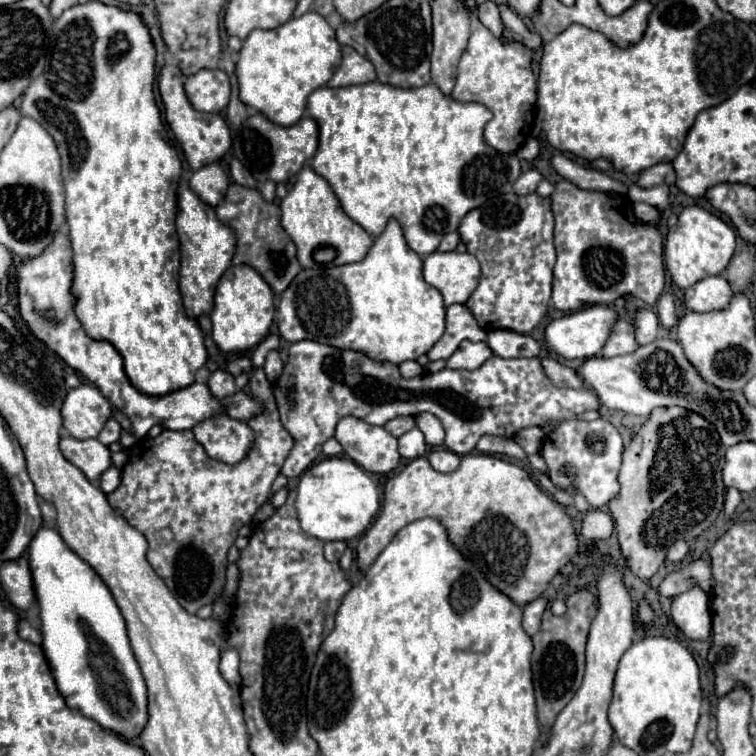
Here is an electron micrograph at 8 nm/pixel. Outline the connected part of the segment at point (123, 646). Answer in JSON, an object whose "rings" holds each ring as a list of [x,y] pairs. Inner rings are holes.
{"rings":[[[41,527],[35,533],[27,553],[33,575],[33,589],[39,605],[43,635],[41,647],[55,675],[59,693],[65,697],[65,703],[69,707],[79,709],[85,717],[95,719],[97,723],[105,723],[103,725],[105,729],[115,731],[117,735],[123,735],[127,739],[137,737],[147,721],[147,687],[127,639],[125,619],[121,617],[121,611],[117,609],[113,595],[109,593],[107,585],[101,581],[97,571],[89,563],[85,563],[79,555],[75,555],[65,545],[61,535],[49,527]]]}

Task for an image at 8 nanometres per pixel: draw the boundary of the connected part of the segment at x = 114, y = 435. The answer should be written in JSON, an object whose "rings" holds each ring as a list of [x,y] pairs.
{"rings":[[[109,419],[107,423],[105,423],[105,427],[103,427],[103,431],[99,433],[99,441],[103,443],[103,445],[111,445],[111,443],[115,443],[115,441],[119,441],[119,437],[121,437],[121,425],[115,421],[115,419]]]}

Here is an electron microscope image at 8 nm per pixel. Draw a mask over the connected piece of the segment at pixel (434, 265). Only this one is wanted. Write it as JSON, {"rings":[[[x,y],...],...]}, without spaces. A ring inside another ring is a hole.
{"rings":[[[435,251],[423,259],[423,275],[445,299],[445,305],[465,303],[479,281],[479,261],[471,253]]]}

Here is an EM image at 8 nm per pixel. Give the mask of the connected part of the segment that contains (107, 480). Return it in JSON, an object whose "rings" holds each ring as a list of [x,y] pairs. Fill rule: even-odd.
{"rings":[[[109,467],[99,481],[99,487],[103,493],[111,493],[113,489],[117,489],[117,485],[121,483],[121,471],[117,467]]]}

